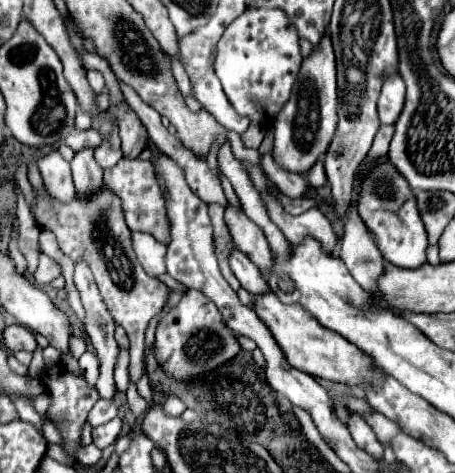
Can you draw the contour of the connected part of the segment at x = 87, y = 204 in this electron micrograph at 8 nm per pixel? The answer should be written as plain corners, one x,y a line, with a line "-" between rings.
105,187
101,193
93,195
89,201
81,201
79,197
75,197
71,203
59,203
55,199
49,199
45,201
41,195
37,195
37,205
33,209
33,215
35,215
35,221
39,223
39,227
43,229
51,229
59,241
59,249
71,257
73,261
77,261
79,257
85,257
85,261
89,261
91,269
93,269
93,275
95,275
95,281
97,281
97,287
101,291
101,297
111,313
111,317
115,319
117,325
121,325
131,341
131,363
129,363
129,377
131,377
131,383
139,383
139,379
143,377
145,373
145,365
143,365
143,351
145,351
145,329
149,325
149,321
163,309
165,301
167,301
167,287
155,279
155,277
149,277
143,269
141,269
141,263
137,261
135,253
133,253
133,247
131,247
131,241
129,241
129,227
125,225
125,219
121,217
121,203
117,201
117,197
113,197
113,193
109,193
109,189

